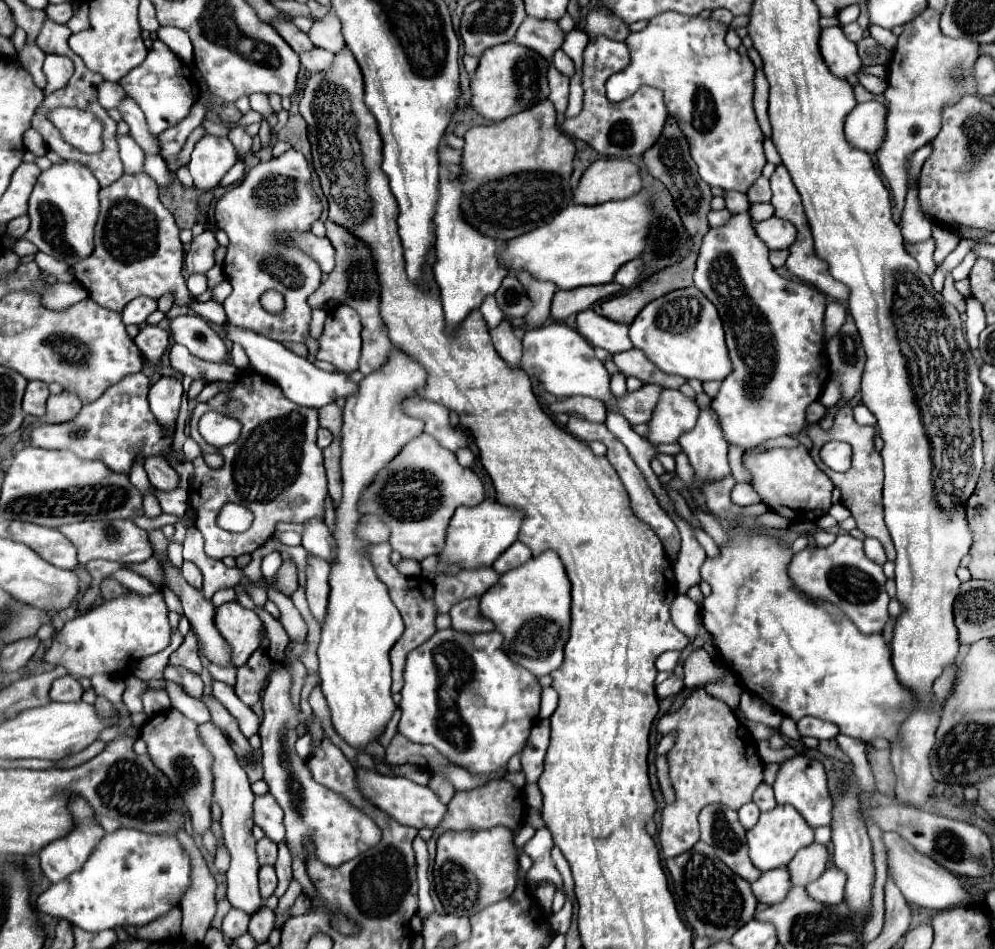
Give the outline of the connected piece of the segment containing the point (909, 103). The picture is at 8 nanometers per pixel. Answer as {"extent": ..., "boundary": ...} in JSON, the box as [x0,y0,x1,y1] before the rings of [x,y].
{"extent":[877,7,979,209],"boundary":[[[927,7],[921,15],[909,21],[899,35],[893,61],[889,65],[885,99],[889,103],[889,115],[885,123],[885,139],[877,151],[881,173],[887,177],[899,209],[903,209],[907,193],[905,159],[927,145],[941,129],[941,109],[959,101],[963,95],[975,95],[975,81],[971,67],[975,63],[979,45],[967,37],[951,39],[939,29],[939,13]]]}

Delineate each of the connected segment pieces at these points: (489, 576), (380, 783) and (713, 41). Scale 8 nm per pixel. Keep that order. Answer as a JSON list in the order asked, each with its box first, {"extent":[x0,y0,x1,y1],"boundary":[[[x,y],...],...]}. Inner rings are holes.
[{"extent":[433,567,499,613],"boundary":[[[475,567],[463,569],[457,575],[437,575],[433,579],[435,585],[435,605],[439,613],[447,613],[455,603],[481,597],[491,585],[495,585],[499,573],[493,567]]]},{"extent":[357,769,447,829],"boundary":[[[359,769],[357,779],[363,789],[363,795],[401,825],[409,825],[415,829],[437,829],[447,815],[447,805],[441,803],[441,799],[435,797],[435,793],[429,787],[417,785],[405,777],[387,777],[369,769]]]},{"extent":[607,11,765,193],"boundary":[[[665,11],[663,15],[655,15],[655,19],[651,19],[643,31],[631,33],[625,43],[631,51],[631,63],[623,71],[609,77],[607,97],[611,101],[627,99],[641,85],[649,85],[663,91],[665,107],[687,137],[689,151],[699,167],[701,179],[705,179],[711,187],[747,193],[747,189],[761,177],[761,169],[765,165],[763,133],[753,113],[755,67],[747,55],[739,55],[735,49],[727,47],[725,23],[715,19],[701,19],[699,15]]]}]

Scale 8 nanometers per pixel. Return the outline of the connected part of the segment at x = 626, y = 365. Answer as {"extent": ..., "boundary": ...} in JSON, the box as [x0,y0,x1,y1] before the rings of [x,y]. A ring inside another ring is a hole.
{"extent":[613,349,687,389],"boundary":[[[631,349],[625,353],[617,353],[613,355],[615,365],[621,369],[621,373],[631,375],[641,379],[643,383],[655,383],[661,385],[665,389],[679,389],[683,383],[687,383],[683,377],[679,375],[667,375],[663,371],[659,371],[639,349]]]}

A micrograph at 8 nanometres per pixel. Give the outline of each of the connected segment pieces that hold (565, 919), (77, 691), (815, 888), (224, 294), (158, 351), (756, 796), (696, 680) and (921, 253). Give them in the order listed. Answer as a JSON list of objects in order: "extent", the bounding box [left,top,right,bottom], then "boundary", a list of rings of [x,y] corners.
[{"extent":[551,899,573,933],"boundary":[[[567,899],[565,907],[559,913],[553,913],[551,925],[553,925],[553,931],[555,933],[567,933],[569,923],[571,923],[571,909],[573,909],[573,903]]]},{"extent":[49,675,83,703],"boundary":[[[65,675],[65,677],[55,679],[55,681],[53,681],[53,687],[51,687],[51,691],[49,691],[51,701],[75,703],[75,701],[81,701],[81,695],[83,695],[83,689],[81,689],[79,681],[73,679],[71,675]]]},{"extent":[805,867,845,905],"boundary":[[[831,867],[817,881],[809,883],[805,889],[811,899],[819,903],[835,905],[843,901],[843,887],[845,887],[845,875],[837,867]]]},{"extent":[213,279,231,303],"boundary":[[[225,279],[225,281],[221,281],[219,285],[215,285],[213,287],[213,301],[217,301],[217,303],[223,303],[227,297],[231,295],[231,285],[229,285],[229,281]]]},{"extent":[135,325,183,381],"boundary":[[[143,325],[139,335],[135,337],[135,345],[141,349],[147,363],[163,376],[175,377],[182,381],[183,375],[175,371],[171,366],[161,365],[161,355],[165,353],[169,345],[169,333],[157,325]]]},{"extent":[753,783,777,811],"boundary":[[[761,783],[761,785],[755,789],[755,793],[753,793],[753,803],[755,803],[761,811],[771,811],[771,809],[775,809],[777,803],[775,803],[775,797],[773,797],[773,789],[771,789],[769,785]]]},{"extent":[683,649,729,687],"boundary":[[[695,649],[683,663],[685,673],[685,687],[703,687],[711,679],[719,679],[725,673],[729,673],[725,667],[719,667],[713,663],[709,653],[705,649]]]},{"extent":[905,239,937,277],"boundary":[[[929,239],[929,241],[925,241],[925,243],[919,243],[919,245],[913,245],[913,247],[905,245],[905,247],[907,247],[907,251],[917,259],[919,269],[921,269],[923,273],[927,273],[929,277],[933,277],[933,273],[935,273],[935,269],[937,269],[937,265],[935,265],[935,261],[933,261],[935,241]]]}]

